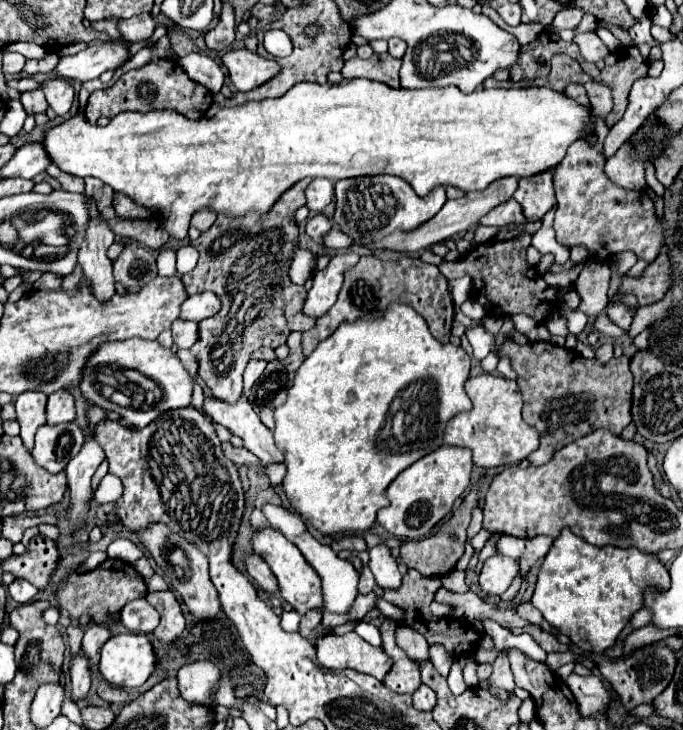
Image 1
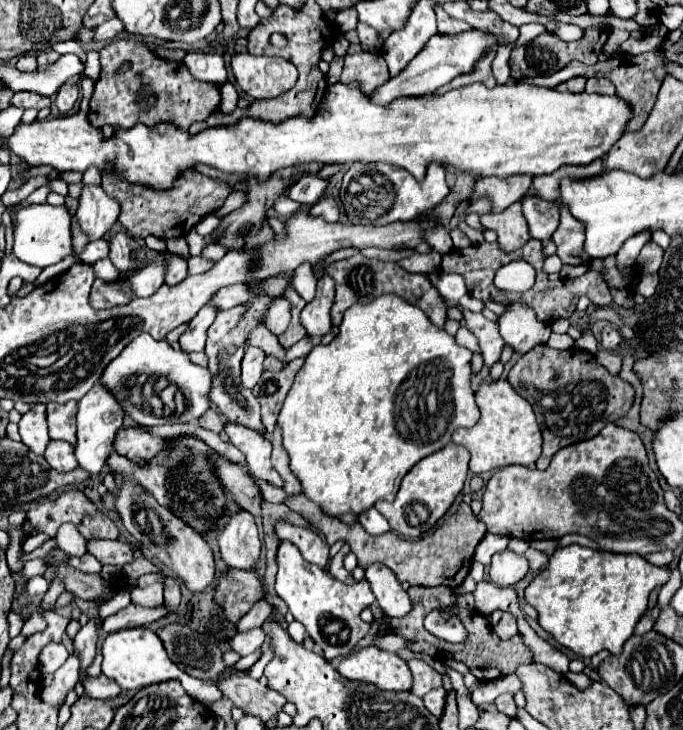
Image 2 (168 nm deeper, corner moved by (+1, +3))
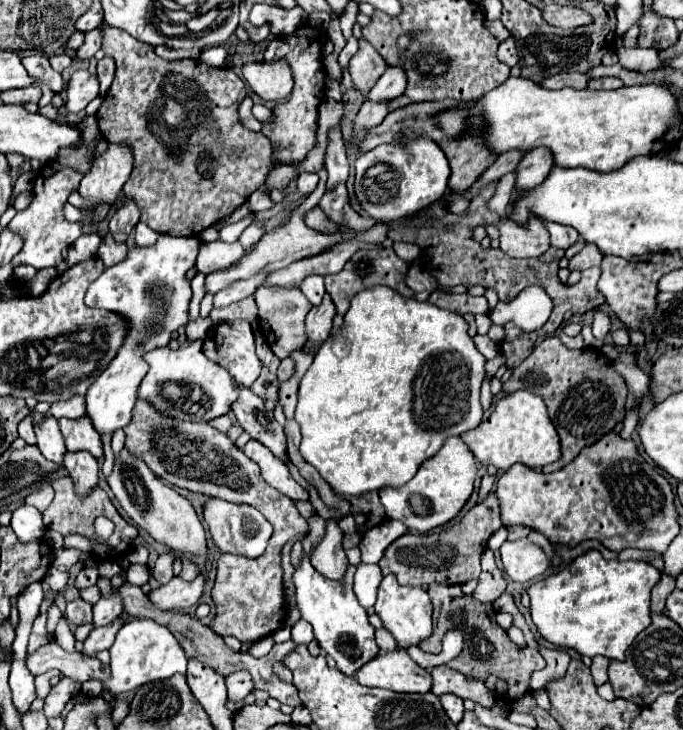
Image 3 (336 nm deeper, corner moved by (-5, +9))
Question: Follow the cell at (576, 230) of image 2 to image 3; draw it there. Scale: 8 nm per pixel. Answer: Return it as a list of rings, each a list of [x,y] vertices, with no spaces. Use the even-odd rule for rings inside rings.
[[[586,243],[586,247],[570,259],[568,269],[570,271],[584,271],[584,269],[590,269],[590,267],[600,266],[602,259],[603,255],[598,247],[592,243]]]

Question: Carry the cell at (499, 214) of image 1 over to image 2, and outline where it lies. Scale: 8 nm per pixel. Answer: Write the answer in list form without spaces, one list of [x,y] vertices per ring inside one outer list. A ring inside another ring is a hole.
[[[512,203],[502,213],[488,213],[480,217],[484,229],[494,229],[498,233],[498,243],[504,251],[516,251],[524,241],[530,239],[528,223],[522,215],[520,203]]]

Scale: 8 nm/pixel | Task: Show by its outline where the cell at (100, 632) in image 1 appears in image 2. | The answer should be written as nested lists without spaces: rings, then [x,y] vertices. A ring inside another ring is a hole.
[[[128,605],[126,609],[102,619],[100,623],[100,629],[104,633],[112,633],[112,631],[120,631],[120,629],[128,629],[128,627],[142,627],[142,625],[150,625],[154,623],[156,619],[164,617],[168,611],[162,607],[156,607],[156,609],[144,609],[140,605]]]

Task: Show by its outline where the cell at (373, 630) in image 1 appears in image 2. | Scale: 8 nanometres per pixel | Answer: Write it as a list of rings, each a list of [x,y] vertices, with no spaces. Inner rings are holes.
[[[280,541],[278,545],[278,575],[276,593],[288,605],[296,621],[300,621],[308,635],[322,647],[328,661],[346,655],[354,645],[366,637],[370,623],[360,619],[360,611],[376,601],[368,581],[358,581],[354,585],[344,585],[342,581],[330,577],[322,567],[308,563],[298,547],[290,541]]]

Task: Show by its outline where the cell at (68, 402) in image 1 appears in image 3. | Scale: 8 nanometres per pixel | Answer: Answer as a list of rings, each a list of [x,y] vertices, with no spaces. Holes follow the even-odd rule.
[[[88,417],[76,419],[76,421],[58,419],[58,423],[60,423],[60,431],[64,435],[68,451],[88,451],[96,459],[100,459],[104,455],[100,435],[96,433],[96,429],[92,427]]]

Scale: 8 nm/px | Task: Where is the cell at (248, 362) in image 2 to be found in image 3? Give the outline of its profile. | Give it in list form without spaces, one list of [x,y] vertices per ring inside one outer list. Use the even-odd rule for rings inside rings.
[[[244,319],[216,323],[204,339],[204,355],[224,367],[244,387],[250,387],[262,369],[254,351],[252,327]]]

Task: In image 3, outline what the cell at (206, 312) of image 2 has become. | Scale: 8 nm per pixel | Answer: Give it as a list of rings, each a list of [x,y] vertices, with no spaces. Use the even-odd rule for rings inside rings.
[[[262,273],[262,275],[254,275],[252,279],[228,285],[226,289],[222,289],[214,295],[214,307],[224,307],[224,305],[230,305],[230,303],[236,303],[240,299],[254,295],[254,291],[266,281],[266,277],[268,277],[268,273]]]

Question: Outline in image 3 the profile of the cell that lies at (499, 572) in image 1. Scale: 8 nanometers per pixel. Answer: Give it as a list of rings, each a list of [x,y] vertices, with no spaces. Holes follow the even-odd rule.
[[[526,537],[518,541],[506,541],[500,547],[500,555],[508,577],[518,583],[532,581],[550,567],[550,559],[542,551],[542,547]]]

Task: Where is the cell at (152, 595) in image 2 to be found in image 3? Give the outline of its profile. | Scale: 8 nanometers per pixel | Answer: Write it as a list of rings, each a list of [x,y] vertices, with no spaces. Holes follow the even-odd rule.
[[[162,553],[162,555],[156,559],[156,565],[154,565],[154,569],[152,569],[154,579],[160,581],[162,585],[168,583],[168,581],[172,579],[172,563],[174,563],[174,561],[176,561],[174,555],[170,555],[170,553]]]

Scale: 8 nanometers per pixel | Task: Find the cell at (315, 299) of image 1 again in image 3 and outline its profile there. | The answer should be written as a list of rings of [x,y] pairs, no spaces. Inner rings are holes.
[[[326,293],[322,303],[318,307],[312,307],[306,317],[306,335],[308,341],[304,345],[304,353],[312,353],[318,349],[320,343],[324,343],[332,333],[332,319],[336,315],[336,307]]]

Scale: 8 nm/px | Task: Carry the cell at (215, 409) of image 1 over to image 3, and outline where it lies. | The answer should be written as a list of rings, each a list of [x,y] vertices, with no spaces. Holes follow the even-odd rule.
[[[250,441],[244,449],[244,453],[254,461],[258,463],[260,471],[262,471],[262,477],[268,485],[272,485],[274,489],[278,489],[280,493],[284,493],[286,497],[290,497],[292,501],[308,501],[308,491],[302,489],[290,475],[288,467],[280,461],[280,459],[274,459],[274,455],[270,455],[270,451],[266,451],[266,447],[262,447],[262,443],[258,441]]]

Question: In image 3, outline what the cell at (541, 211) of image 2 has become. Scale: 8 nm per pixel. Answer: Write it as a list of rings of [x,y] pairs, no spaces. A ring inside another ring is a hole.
[[[544,223],[544,225],[550,231],[552,247],[558,247],[558,249],[566,251],[568,247],[572,247],[580,239],[580,235],[570,227],[562,227],[562,225],[556,225],[556,223]]]

